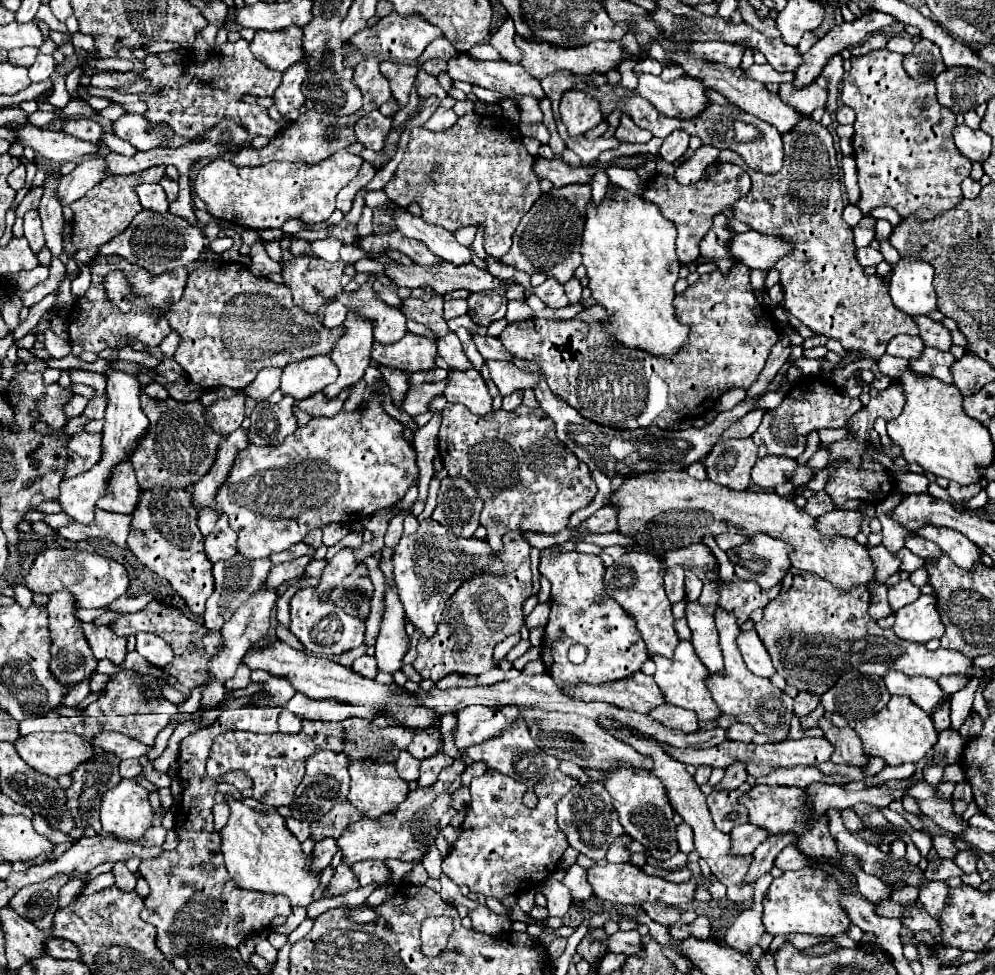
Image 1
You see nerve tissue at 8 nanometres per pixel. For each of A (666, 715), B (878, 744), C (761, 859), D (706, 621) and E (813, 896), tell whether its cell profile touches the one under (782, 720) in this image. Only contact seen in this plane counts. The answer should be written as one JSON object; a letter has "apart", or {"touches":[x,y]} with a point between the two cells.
{"A":"apart","B":"apart","C":"apart","D":{"touches":[718,643]},"E":"apart"}

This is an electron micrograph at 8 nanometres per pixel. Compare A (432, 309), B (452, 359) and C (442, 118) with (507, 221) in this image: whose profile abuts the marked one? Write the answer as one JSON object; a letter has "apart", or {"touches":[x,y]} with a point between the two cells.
{"A":"apart","B":"apart","C":{"touches":[441,130]}}

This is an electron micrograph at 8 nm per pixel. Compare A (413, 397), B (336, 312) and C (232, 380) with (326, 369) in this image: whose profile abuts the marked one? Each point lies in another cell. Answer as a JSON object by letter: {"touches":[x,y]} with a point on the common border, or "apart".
{"A":"apart","B":"apart","C":{"touches":[305,358]}}

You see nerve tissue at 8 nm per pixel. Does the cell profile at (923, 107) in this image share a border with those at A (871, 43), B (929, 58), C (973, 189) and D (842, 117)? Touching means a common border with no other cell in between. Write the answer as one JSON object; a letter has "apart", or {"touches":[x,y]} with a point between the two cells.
{"A":{"touches":[869,52]},"B":{"touches":[910,76]},"C":{"touches":[961,187]},"D":{"touches":[852,109]}}

